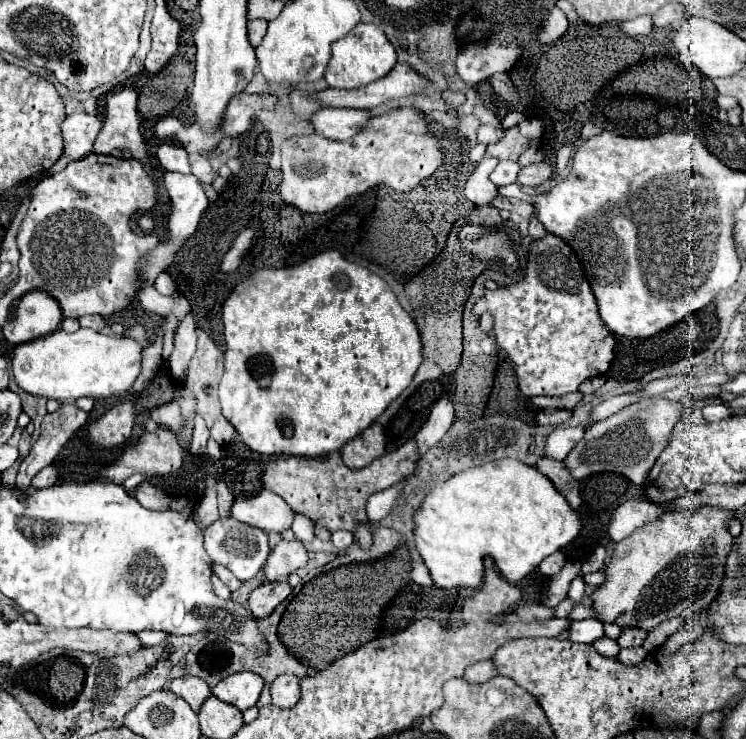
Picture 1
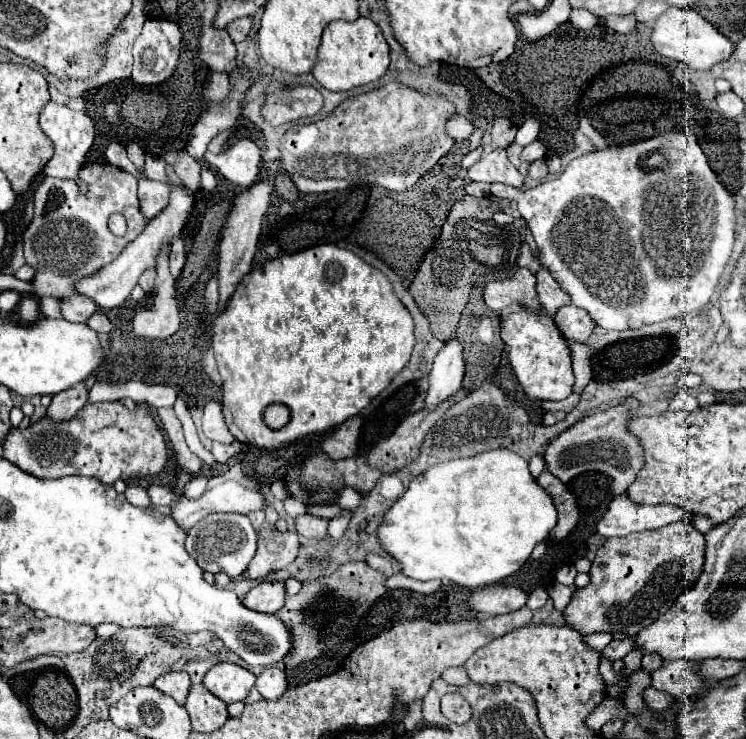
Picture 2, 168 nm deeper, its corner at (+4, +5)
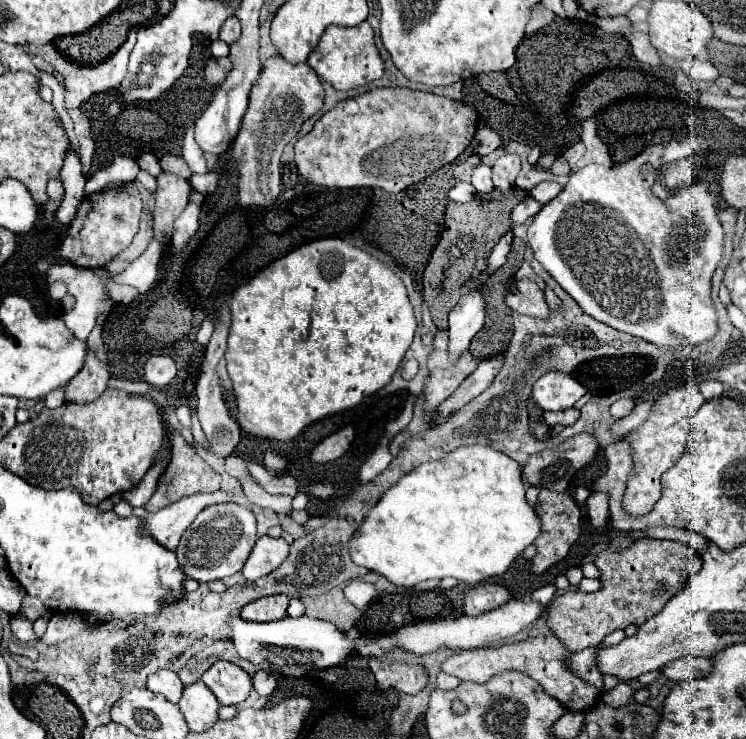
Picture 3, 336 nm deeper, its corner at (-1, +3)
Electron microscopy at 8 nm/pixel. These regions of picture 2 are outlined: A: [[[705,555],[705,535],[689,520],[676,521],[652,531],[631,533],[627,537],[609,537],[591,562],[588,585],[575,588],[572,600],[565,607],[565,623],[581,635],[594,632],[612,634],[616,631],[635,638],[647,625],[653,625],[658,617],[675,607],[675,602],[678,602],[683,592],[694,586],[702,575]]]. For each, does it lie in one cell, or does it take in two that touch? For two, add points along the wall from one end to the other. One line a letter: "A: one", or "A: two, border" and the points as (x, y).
A: one

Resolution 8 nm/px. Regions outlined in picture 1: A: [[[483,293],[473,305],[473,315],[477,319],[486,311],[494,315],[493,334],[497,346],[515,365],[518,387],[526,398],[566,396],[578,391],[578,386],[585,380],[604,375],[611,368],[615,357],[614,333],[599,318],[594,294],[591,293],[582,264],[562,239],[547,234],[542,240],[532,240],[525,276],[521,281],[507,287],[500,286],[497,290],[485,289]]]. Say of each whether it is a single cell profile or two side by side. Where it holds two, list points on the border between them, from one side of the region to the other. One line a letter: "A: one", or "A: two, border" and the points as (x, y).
A: one

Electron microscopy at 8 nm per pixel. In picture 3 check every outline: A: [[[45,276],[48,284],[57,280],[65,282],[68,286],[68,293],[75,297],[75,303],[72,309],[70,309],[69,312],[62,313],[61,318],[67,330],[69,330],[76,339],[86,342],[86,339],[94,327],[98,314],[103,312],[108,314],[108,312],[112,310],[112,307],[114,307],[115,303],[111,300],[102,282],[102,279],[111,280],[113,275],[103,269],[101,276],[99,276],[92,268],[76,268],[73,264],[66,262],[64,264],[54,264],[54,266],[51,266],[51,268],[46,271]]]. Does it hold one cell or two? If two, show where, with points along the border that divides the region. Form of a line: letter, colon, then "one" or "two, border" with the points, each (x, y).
A: one

